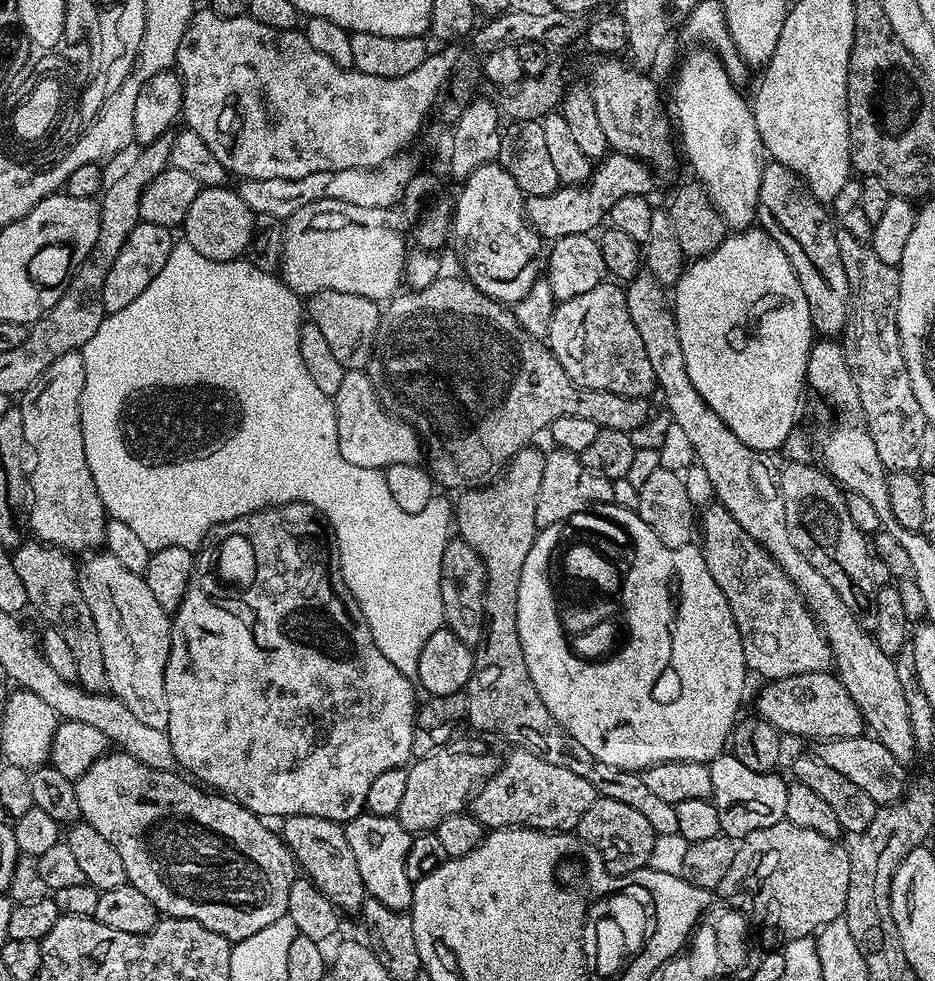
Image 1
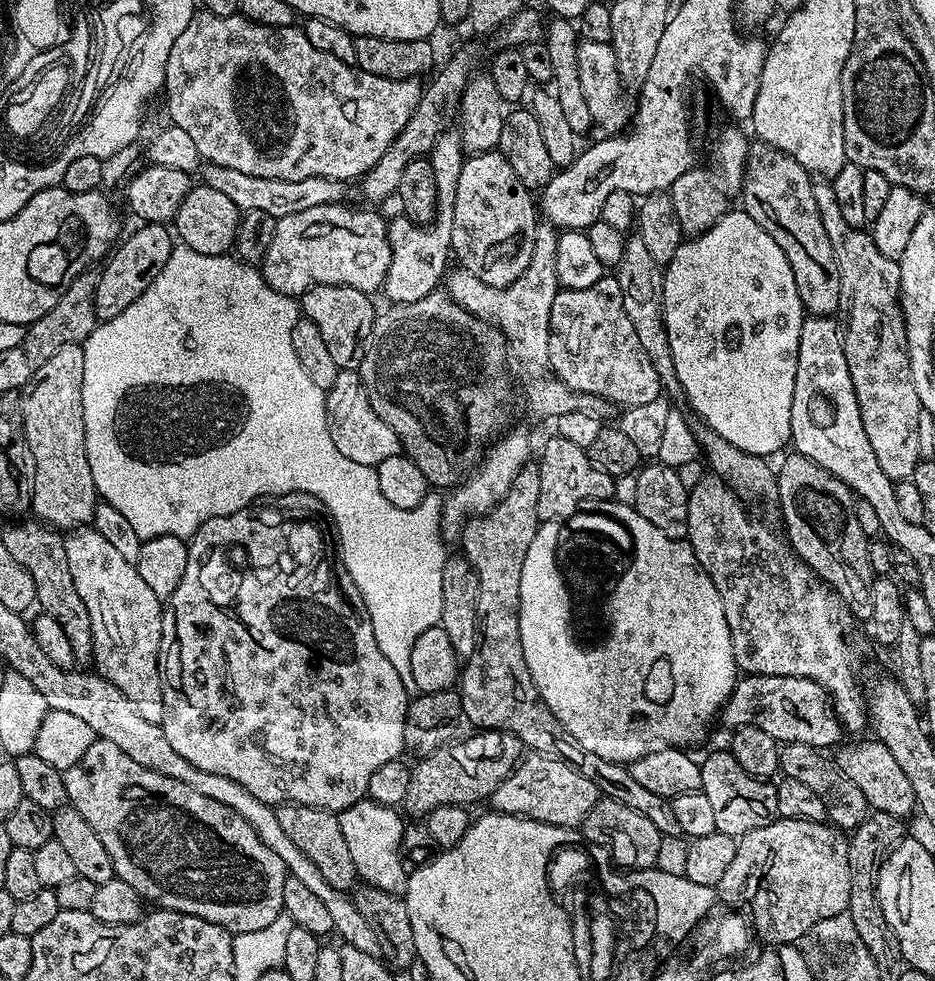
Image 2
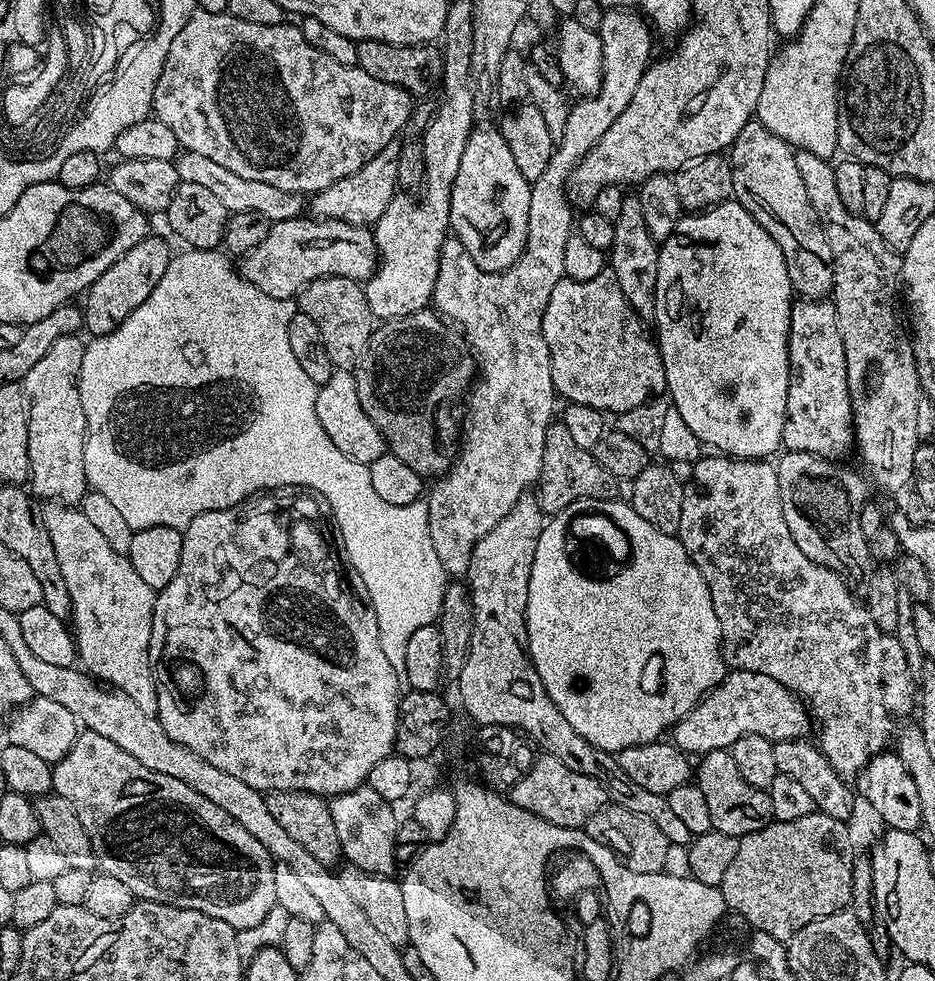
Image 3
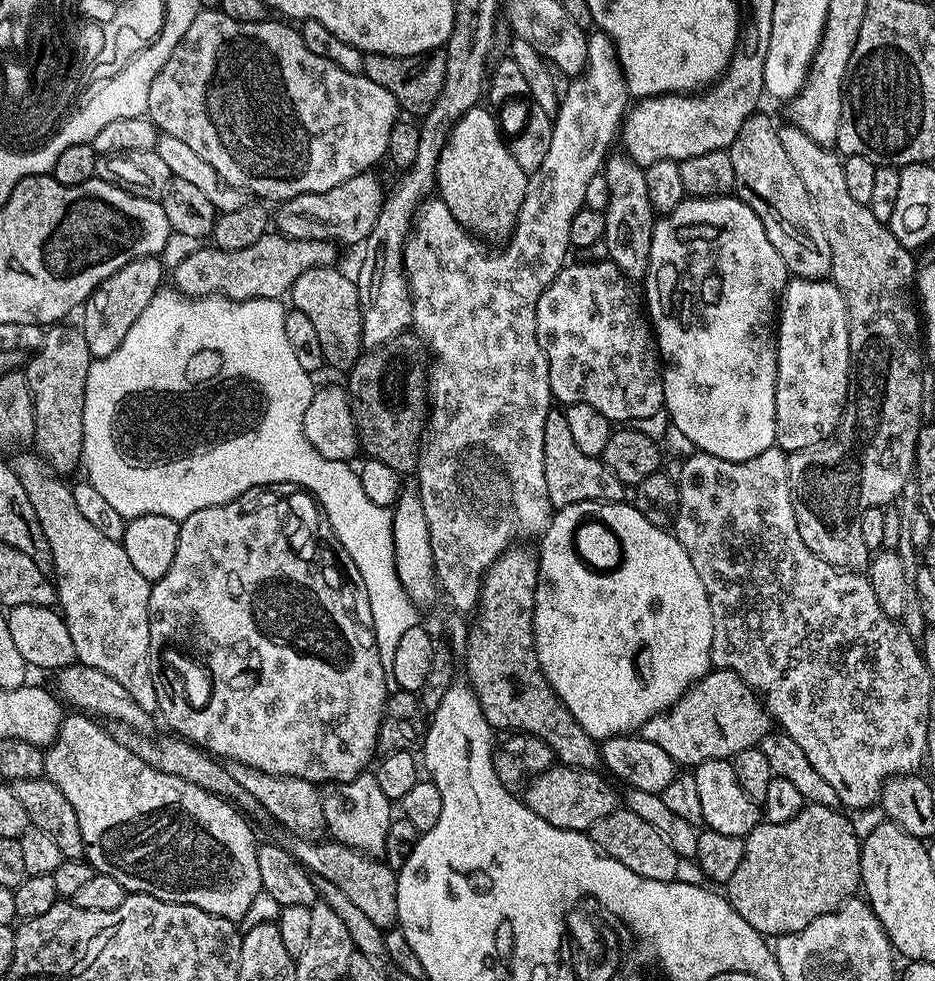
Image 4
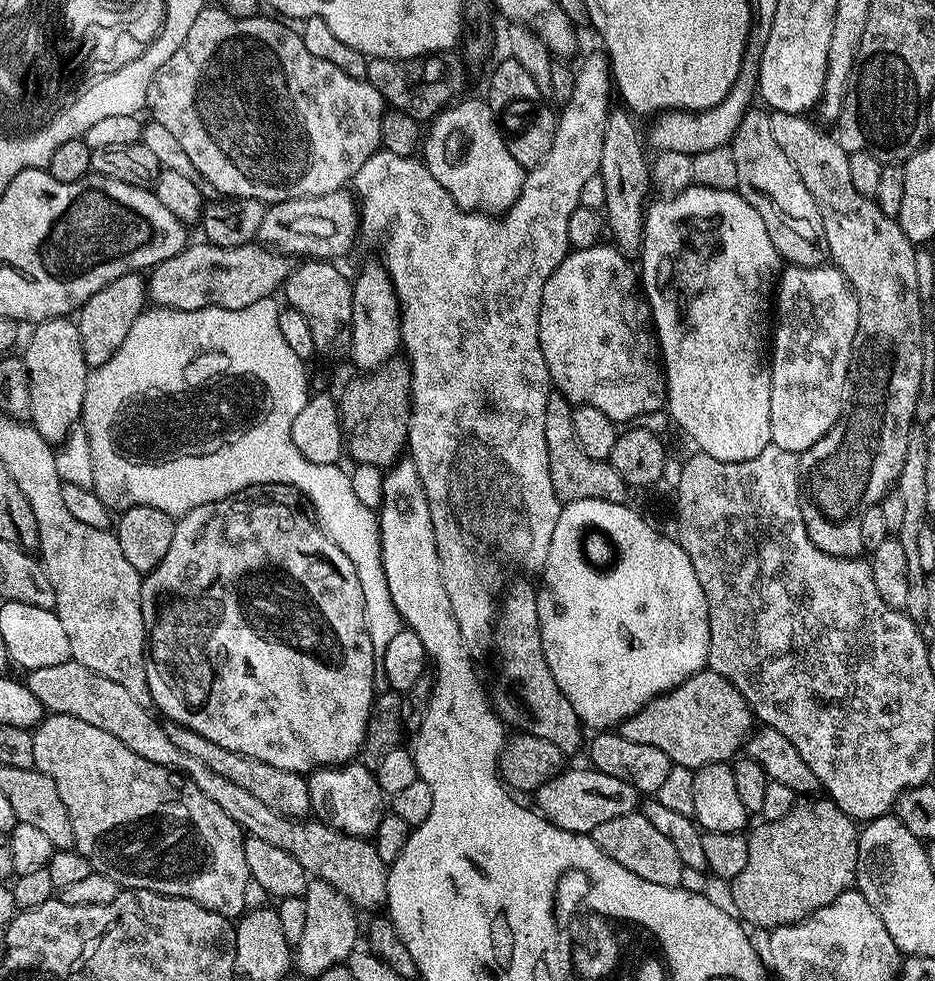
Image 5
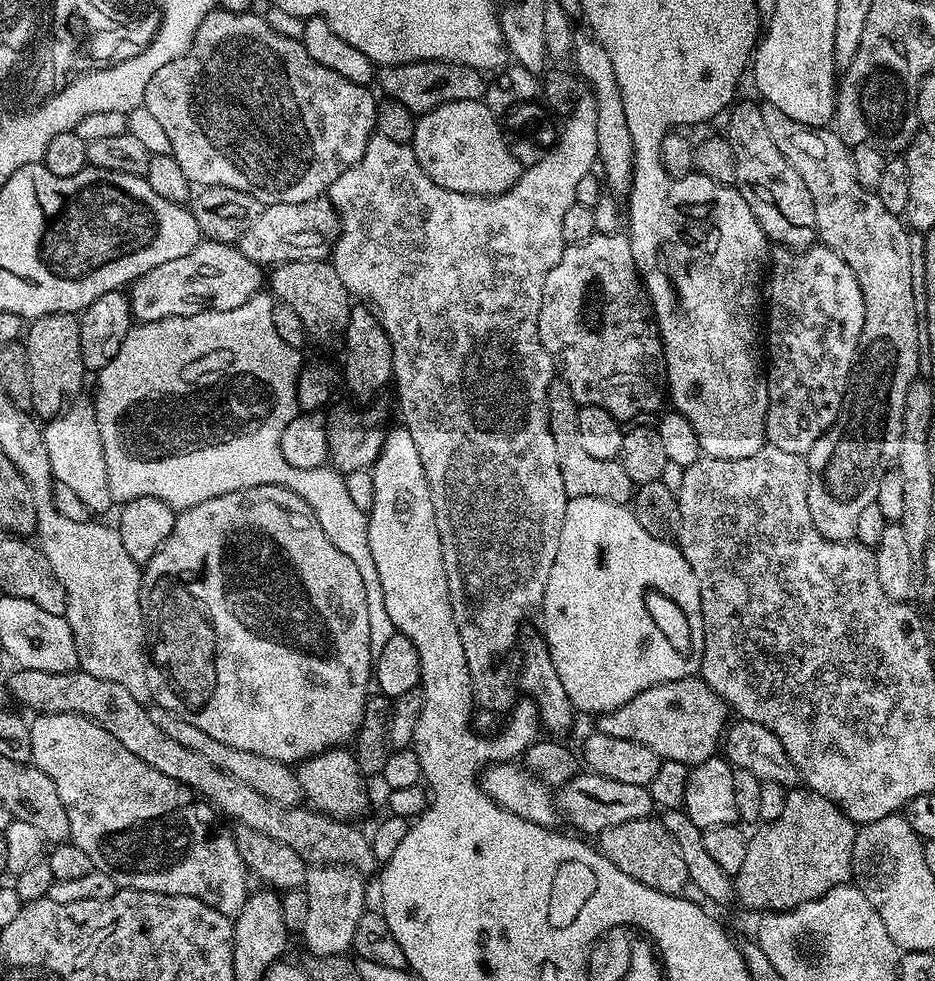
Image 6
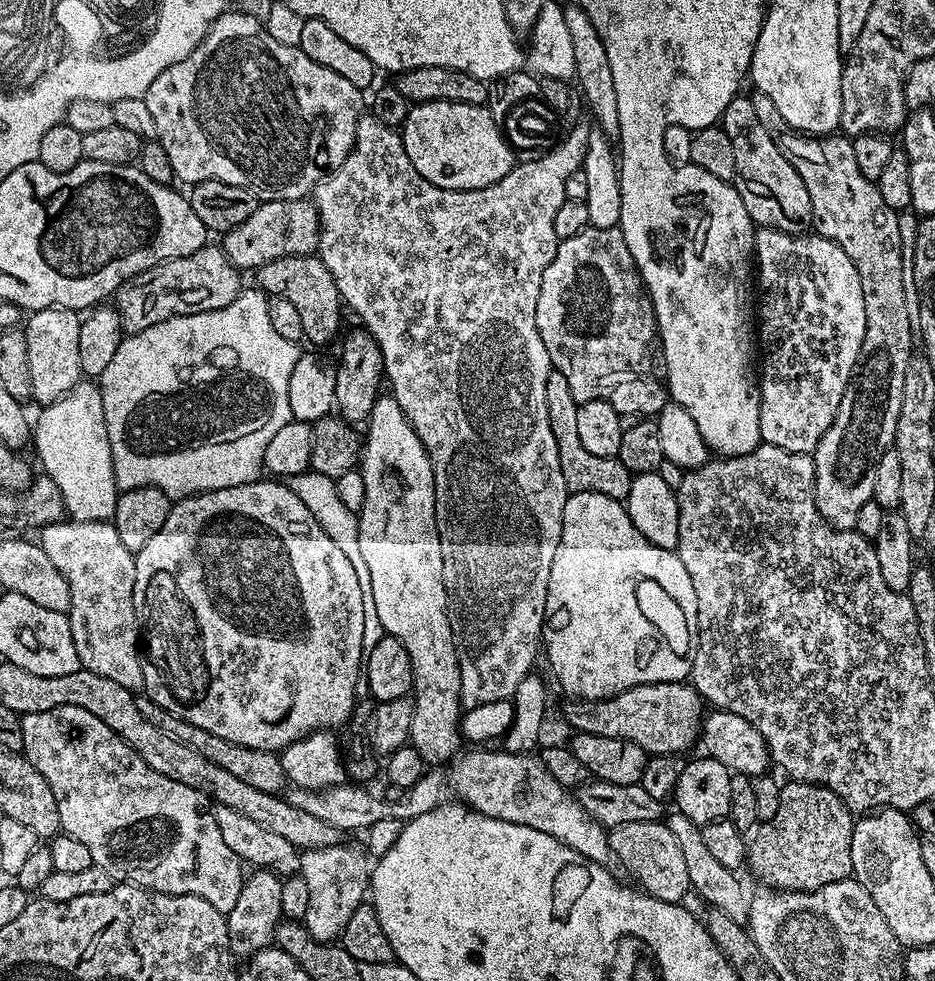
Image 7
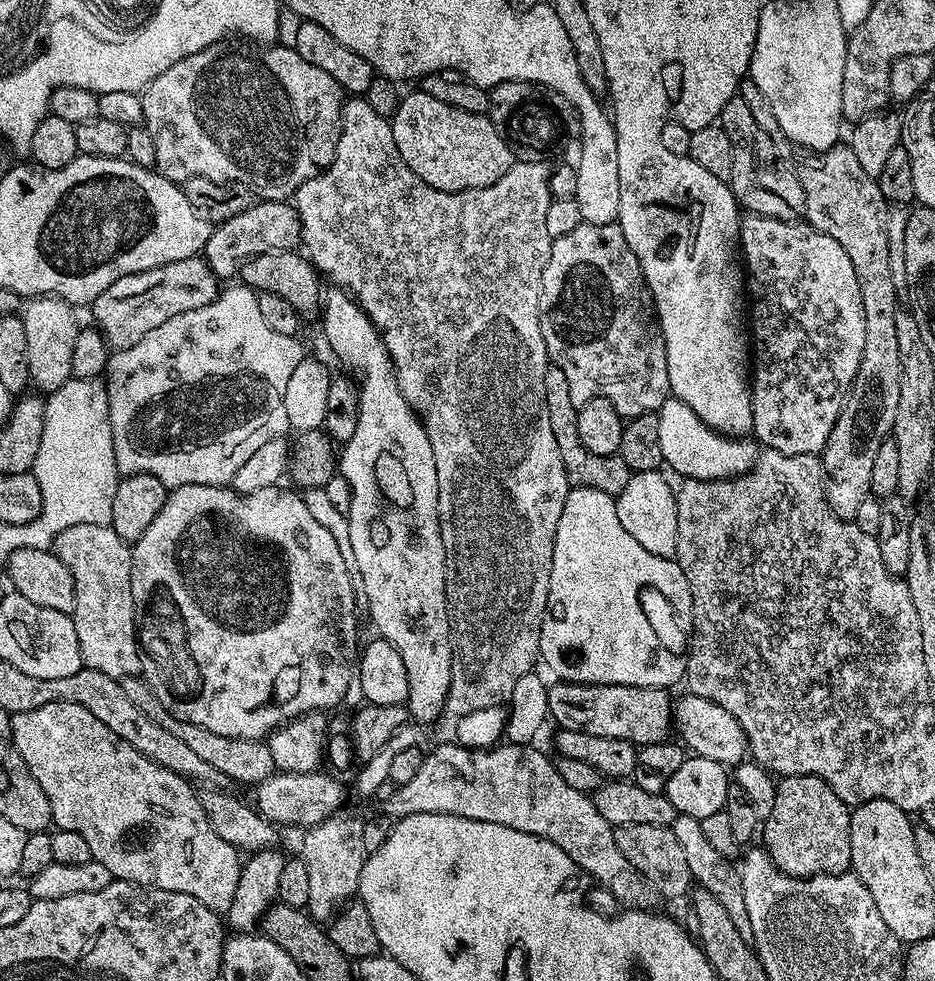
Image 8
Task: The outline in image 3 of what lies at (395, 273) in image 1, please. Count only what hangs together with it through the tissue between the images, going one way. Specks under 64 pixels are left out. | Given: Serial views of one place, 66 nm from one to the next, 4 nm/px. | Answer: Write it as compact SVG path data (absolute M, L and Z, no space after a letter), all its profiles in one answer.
M297 218L294 220L278 220L271 230L239 261L238 271L244 279L249 280L262 294L270 294L270 298L291 300L310 282L318 278L341 276L351 280L366 282L376 271L378 253L373 229L358 224L347 224L341 220L322 220L319 218Z

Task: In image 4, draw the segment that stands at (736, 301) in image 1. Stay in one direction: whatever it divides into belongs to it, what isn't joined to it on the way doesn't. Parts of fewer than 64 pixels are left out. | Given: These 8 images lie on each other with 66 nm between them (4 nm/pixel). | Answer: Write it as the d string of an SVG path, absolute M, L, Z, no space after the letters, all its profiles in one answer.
M735 195L713 196L711 198L686 198L673 212L655 221L653 241L650 244L649 270L642 287L648 291L646 312L654 329L656 346L660 349L660 358L664 370L664 406L668 412L670 424L678 427L690 438L694 446L714 458L722 458L730 462L742 462L762 454L767 448L776 444L776 334L774 321L778 316L780 297L788 286L790 273L782 262L778 250L766 238L766 230L762 222L758 222L758 214L746 206Z

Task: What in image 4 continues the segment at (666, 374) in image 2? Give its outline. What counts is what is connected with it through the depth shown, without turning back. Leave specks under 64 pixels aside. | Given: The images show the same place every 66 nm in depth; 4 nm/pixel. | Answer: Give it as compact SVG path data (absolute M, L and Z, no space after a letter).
M626 156L611 157L604 167L607 186L610 189L610 202L604 212L606 230L604 247L607 259L615 262L625 277L632 282L643 281L649 270L650 244L653 241L656 213L647 197L646 180L643 169Z

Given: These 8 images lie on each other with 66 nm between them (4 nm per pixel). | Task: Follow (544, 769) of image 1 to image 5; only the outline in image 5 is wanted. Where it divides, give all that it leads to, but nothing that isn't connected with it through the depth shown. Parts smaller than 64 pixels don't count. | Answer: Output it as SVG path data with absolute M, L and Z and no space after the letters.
M591 766L570 768L549 777L534 793L535 811L554 826L567 832L590 834L602 822L608 822L610 818L637 811L638 793L634 786L630 786L624 780L610 778L610 774L597 772Z

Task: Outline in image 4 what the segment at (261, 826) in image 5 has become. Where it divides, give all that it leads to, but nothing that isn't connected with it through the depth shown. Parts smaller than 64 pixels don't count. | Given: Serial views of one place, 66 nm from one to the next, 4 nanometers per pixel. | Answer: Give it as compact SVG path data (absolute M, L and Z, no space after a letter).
M297 839L292 848L293 855L300 864L320 880L326 880L338 886L354 905L366 914L374 926L383 930L397 927L398 918L398 886L396 872L384 863L383 859L363 856L350 846L335 842L313 842Z

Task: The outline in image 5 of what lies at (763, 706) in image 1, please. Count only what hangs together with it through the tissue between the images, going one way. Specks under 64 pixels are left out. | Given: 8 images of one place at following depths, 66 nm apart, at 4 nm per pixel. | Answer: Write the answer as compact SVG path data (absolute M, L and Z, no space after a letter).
M705 670L696 672L663 696L657 696L619 725L618 731L630 742L658 746L673 764L695 770L707 764L731 761L745 747L753 728L754 715L747 698L725 676Z

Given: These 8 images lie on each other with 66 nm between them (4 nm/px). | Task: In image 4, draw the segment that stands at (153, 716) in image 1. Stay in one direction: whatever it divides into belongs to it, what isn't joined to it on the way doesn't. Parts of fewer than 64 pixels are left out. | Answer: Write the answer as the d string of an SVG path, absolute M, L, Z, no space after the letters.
M39 463L36 464L28 464L19 469L20 481L22 486L26 486L26 495L34 506L34 514L38 514L42 534L46 534L50 542L56 599L59 611L70 630L70 642L74 642L76 660L93 673L101 672L102 675L109 676L109 681L122 686L122 690L126 690L126 694L134 698L134 702L138 702L144 712L155 713L158 694L154 690L154 678L150 674L148 657L152 584L142 578L142 574L138 574L138 569L130 562L121 541L106 538L106 534L101 534L85 516L78 514L71 487L60 481L63 479L53 478Z

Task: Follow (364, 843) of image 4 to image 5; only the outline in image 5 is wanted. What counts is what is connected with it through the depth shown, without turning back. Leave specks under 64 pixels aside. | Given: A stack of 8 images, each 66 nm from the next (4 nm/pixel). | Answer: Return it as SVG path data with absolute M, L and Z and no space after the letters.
M350 762L345 766L323 768L311 773L307 782L312 804L319 807L321 804L328 811L327 823L337 832L359 838L375 837L386 814L386 797L371 767L363 762Z

